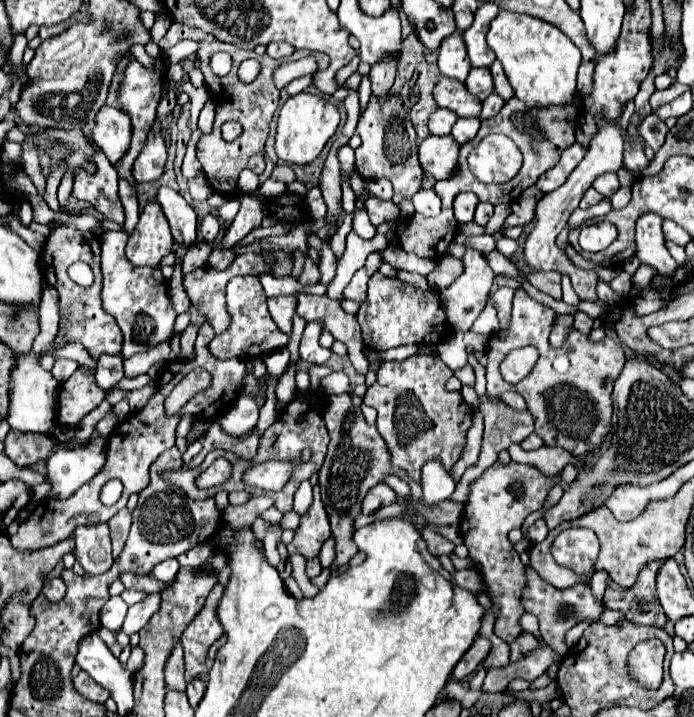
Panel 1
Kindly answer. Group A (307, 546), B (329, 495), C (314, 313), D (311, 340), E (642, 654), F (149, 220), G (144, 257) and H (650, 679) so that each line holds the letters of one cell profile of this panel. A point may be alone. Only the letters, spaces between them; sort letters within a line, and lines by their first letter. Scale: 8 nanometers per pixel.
A
B
C
D
E H
F G

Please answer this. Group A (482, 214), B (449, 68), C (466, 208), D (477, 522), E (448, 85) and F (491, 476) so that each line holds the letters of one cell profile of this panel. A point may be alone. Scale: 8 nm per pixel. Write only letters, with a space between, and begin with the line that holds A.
A
B
C
D F
E

